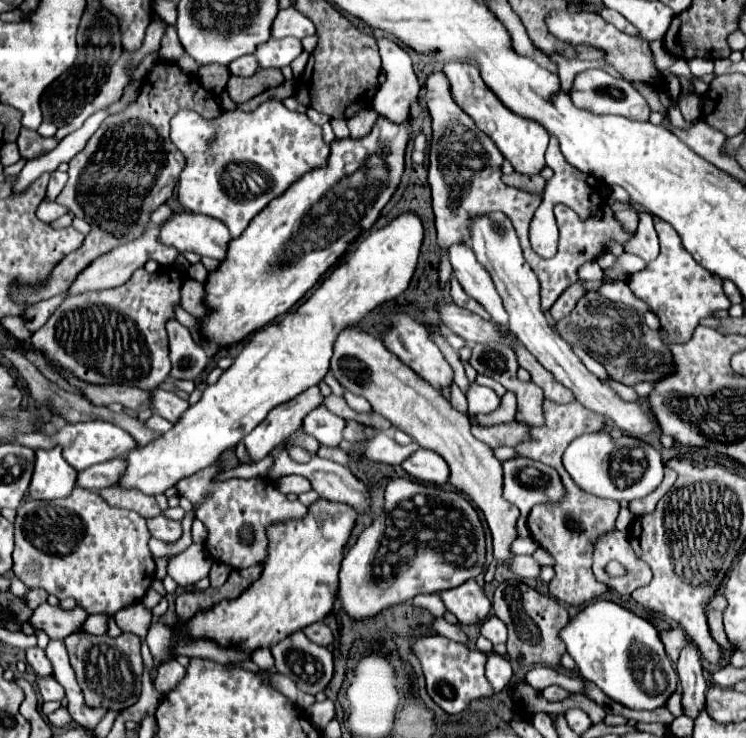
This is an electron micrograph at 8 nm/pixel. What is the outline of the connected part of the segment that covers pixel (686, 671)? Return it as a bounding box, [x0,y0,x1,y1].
[676,645,706,721]

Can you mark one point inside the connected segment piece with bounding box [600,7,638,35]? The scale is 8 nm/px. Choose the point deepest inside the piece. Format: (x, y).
(610, 15)

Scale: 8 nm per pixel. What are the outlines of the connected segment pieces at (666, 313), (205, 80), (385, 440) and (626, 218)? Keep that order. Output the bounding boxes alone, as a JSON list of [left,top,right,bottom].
[[628,221,730,343],[198,63,230,95],[356,433,418,465],[614,211,638,233]]

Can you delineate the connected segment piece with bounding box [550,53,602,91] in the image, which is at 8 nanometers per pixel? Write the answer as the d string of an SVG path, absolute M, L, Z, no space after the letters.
M554 53L550 59L558 65L558 76L560 78L561 88L563 91L569 91L572 87L574 77L587 69L602 68L594 67L592 61L579 60L577 58L567 59L562 55Z

